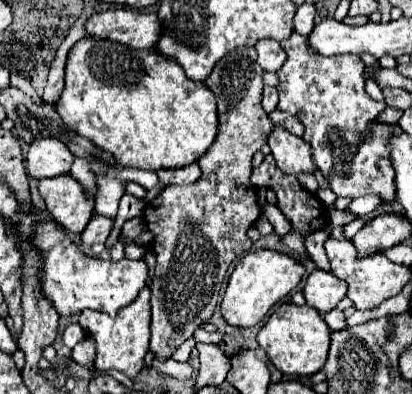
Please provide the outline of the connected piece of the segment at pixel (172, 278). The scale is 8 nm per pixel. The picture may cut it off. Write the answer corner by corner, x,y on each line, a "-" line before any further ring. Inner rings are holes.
240,47
222,57
206,85
216,95
220,131
212,149
200,157
202,179
180,187
166,185
146,209
146,227
154,233
156,255
152,291
152,339
154,359
166,361
192,337
194,329
212,317
218,303
222,279
230,263
248,253
252,241
246,231
256,223
262,209
256,203
256,189
250,185
252,157
268,143
274,125
260,107
262,67
256,63
254,47

